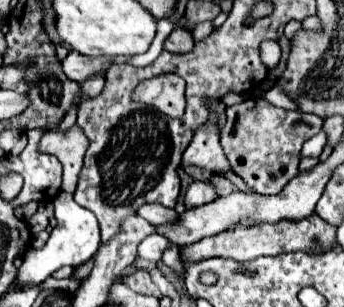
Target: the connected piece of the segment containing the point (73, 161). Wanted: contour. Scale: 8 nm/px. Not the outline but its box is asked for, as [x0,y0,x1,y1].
[39,124,89,194]

